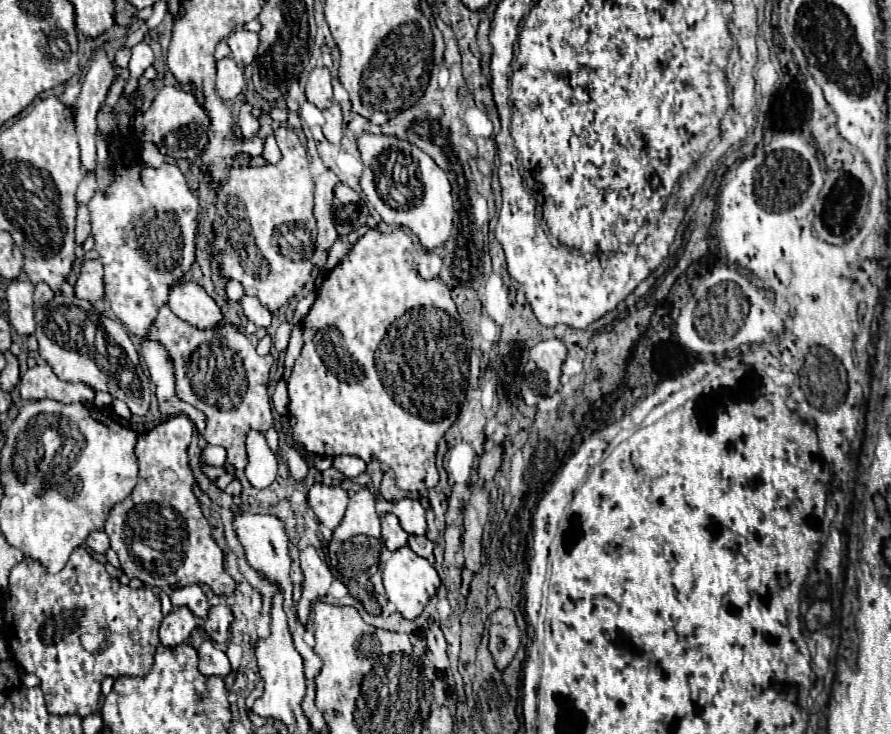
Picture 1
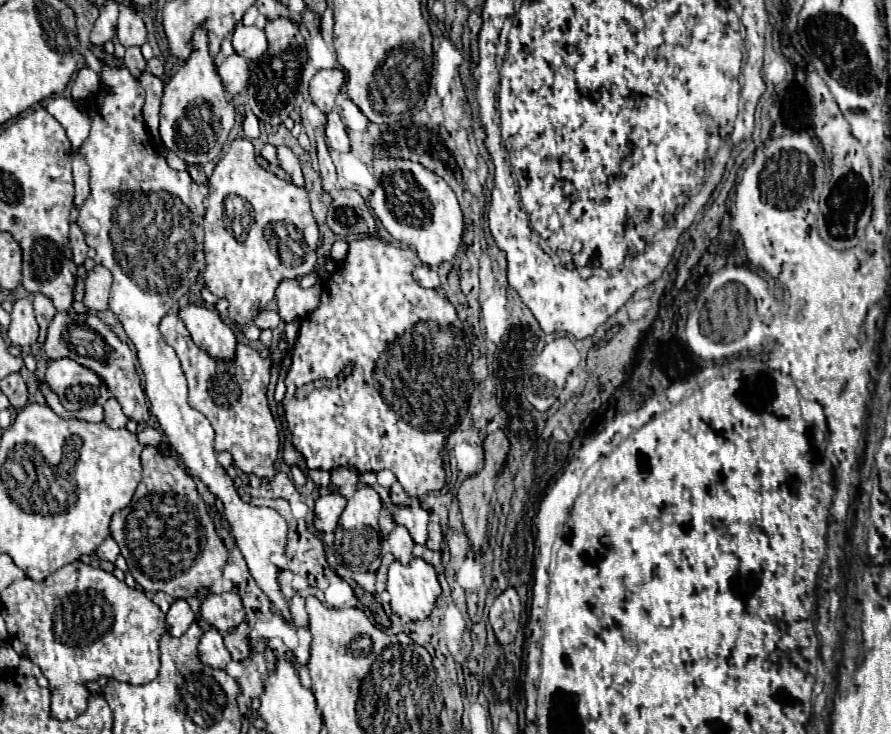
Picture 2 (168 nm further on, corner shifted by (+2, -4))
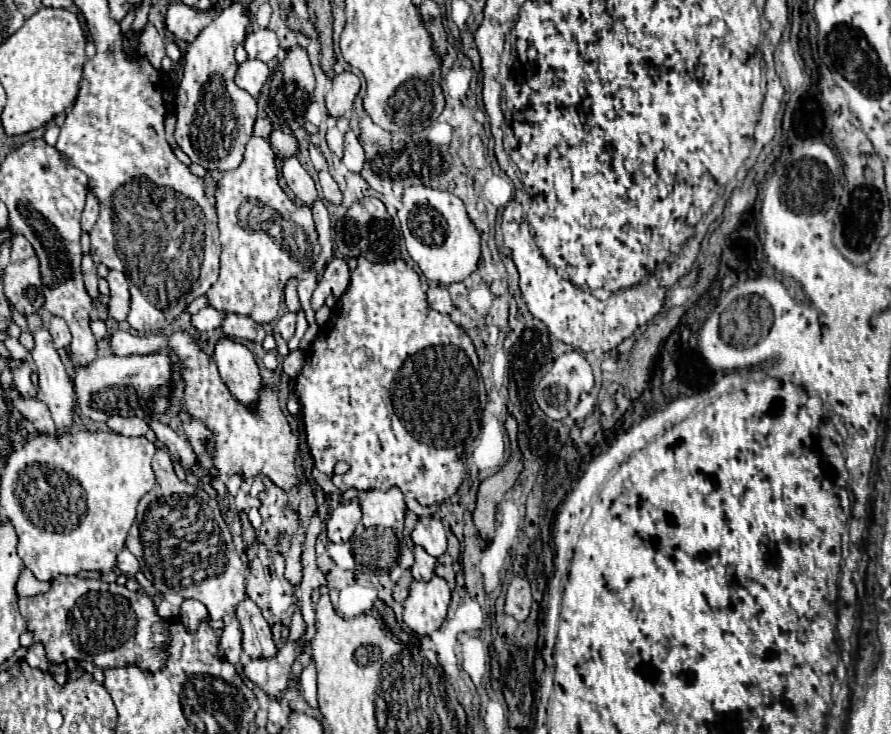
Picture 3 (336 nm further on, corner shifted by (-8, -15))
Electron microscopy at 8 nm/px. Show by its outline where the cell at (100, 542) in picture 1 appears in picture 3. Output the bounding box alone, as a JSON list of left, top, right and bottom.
[116,548,140,576]

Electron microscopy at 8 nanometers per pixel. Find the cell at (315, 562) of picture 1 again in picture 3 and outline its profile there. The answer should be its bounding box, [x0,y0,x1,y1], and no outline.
[300,662,316,708]

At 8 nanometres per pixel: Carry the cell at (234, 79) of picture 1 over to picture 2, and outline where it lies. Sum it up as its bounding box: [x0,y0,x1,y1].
[218,53,250,95]

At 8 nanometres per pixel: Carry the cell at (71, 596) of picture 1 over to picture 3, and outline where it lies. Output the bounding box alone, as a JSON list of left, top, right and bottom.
[18,576,168,672]

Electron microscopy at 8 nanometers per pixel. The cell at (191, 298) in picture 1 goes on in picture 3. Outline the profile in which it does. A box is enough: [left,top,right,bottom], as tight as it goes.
[212,338,262,406]

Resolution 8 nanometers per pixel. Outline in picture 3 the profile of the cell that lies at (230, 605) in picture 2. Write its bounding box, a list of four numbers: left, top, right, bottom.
[236,600,278,658]

